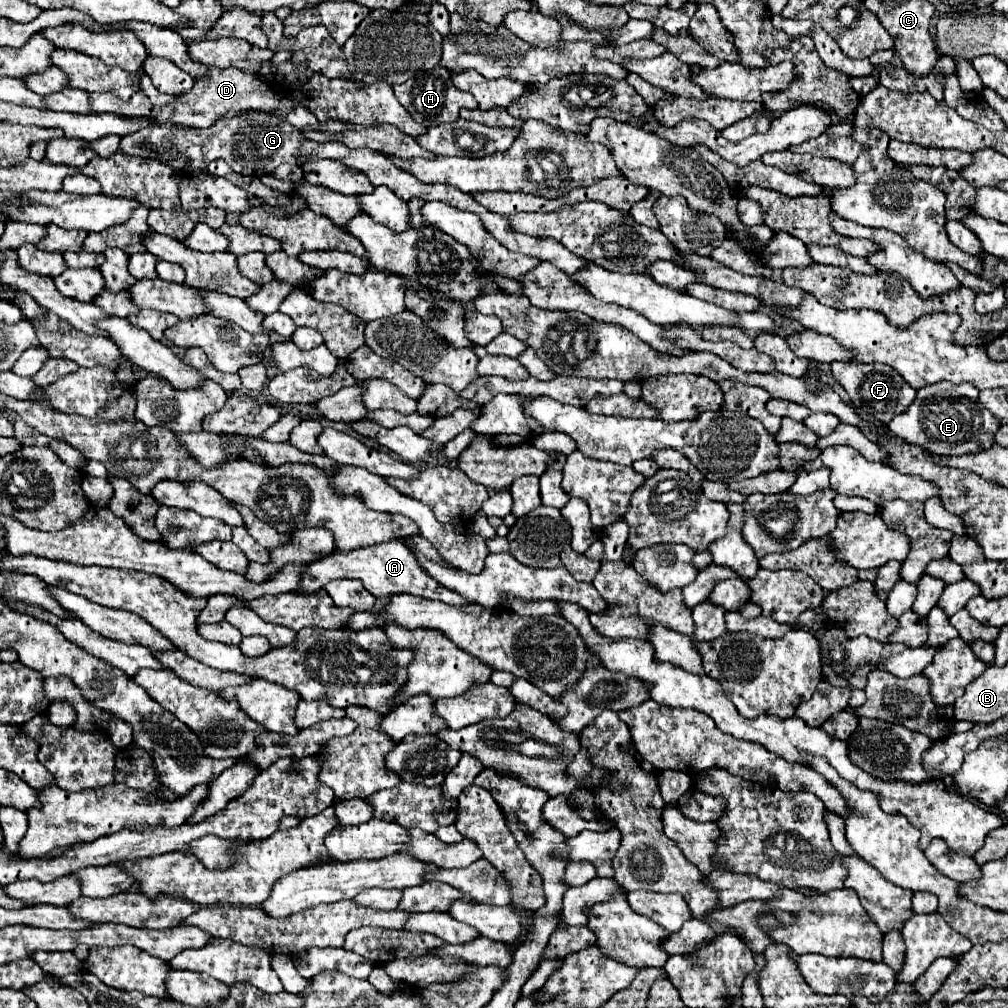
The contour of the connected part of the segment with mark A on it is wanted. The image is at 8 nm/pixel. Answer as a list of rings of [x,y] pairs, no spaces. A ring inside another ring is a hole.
[[[393,539],[389,543],[381,543],[381,545],[355,549],[349,553],[333,553],[321,561],[309,563],[303,577],[301,577],[299,589],[295,593],[315,593],[325,583],[329,583],[333,579],[359,579],[365,585],[365,589],[375,597],[391,597],[391,595],[399,595],[399,593],[411,593],[411,595],[427,597],[427,599],[439,599],[449,605],[467,605],[469,603],[463,597],[459,597],[455,591],[451,591],[451,589],[439,585],[435,579],[431,579],[419,567],[419,563],[415,561],[415,555],[407,549],[407,545],[403,545],[403,541],[399,541],[399,539]]]

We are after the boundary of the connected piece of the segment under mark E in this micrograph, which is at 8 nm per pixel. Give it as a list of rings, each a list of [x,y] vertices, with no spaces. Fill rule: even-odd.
[[[947,381],[927,385],[917,391],[915,401],[889,423],[889,431],[909,443],[921,445],[933,455],[967,455],[987,451],[995,443],[995,431],[1001,423],[979,405],[979,391],[971,383],[953,385]]]

